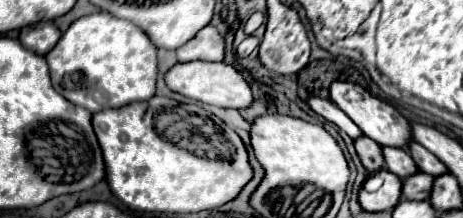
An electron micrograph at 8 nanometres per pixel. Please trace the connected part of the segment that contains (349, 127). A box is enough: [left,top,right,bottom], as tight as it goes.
[307,97,363,139]

